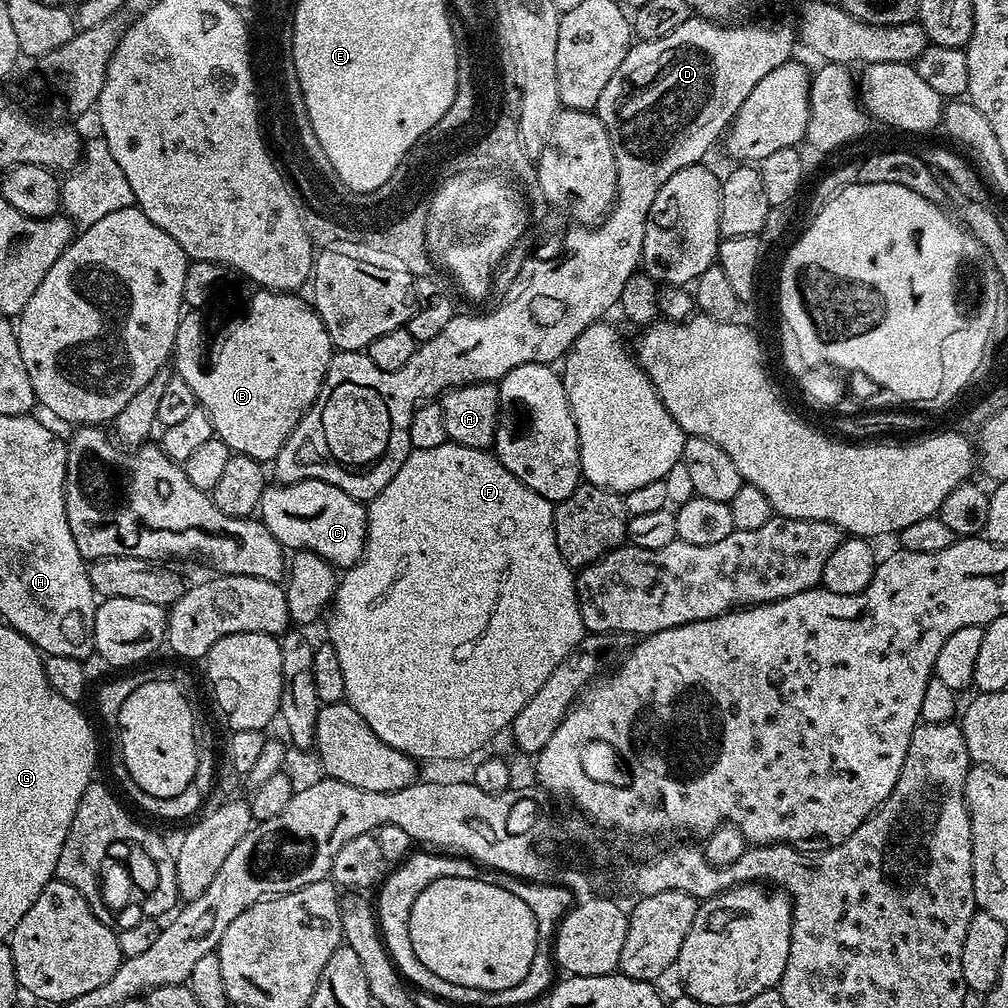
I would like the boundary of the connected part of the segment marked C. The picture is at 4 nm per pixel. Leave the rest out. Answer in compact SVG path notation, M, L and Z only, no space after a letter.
M321 480L273 485L265 487L258 519L285 549L318 554L337 570L353 568L359 562L368 541L368 509L361 501Z

